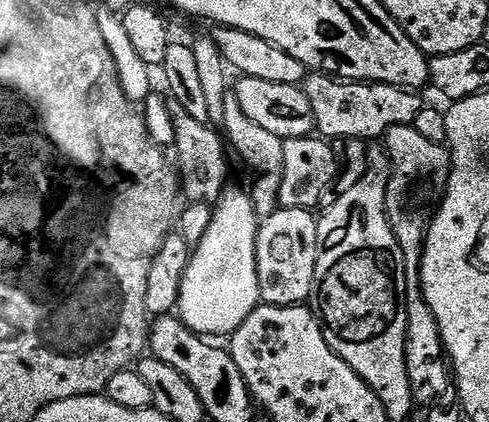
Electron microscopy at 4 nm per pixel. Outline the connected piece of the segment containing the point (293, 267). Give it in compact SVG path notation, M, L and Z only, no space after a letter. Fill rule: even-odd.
M283 208L265 217L259 223L256 238L256 274L260 286L262 304L275 304L281 308L302 306L310 299L310 291L314 285L316 274L316 258L318 257L318 220L315 213L308 208Z

